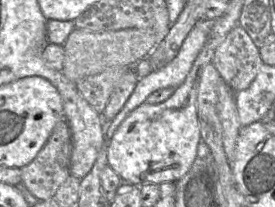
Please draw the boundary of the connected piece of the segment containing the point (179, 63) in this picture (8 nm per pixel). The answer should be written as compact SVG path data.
M202 18L191 29L177 56L166 66L140 78L123 108L105 127L106 142L110 140L122 121L147 97L166 87L178 88L186 79L195 59L203 48L214 20Z

